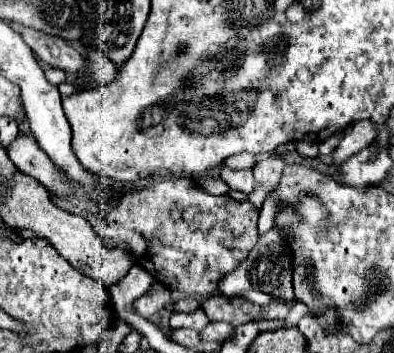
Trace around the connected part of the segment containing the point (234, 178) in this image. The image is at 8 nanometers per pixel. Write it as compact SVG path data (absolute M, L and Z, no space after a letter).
M220 167L220 177L224 179L224 183L230 187L230 189L236 189L236 191L242 191L244 195L250 195L254 189L256 189L256 179L254 179L254 173L252 169L244 169L244 171L232 171L228 167Z

